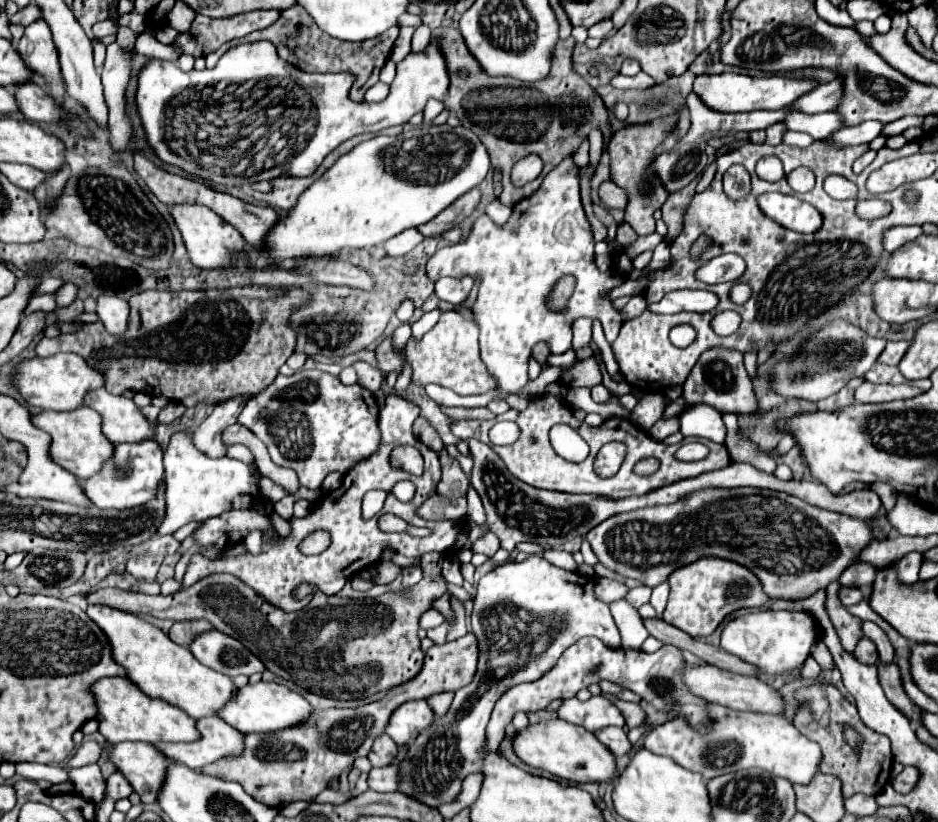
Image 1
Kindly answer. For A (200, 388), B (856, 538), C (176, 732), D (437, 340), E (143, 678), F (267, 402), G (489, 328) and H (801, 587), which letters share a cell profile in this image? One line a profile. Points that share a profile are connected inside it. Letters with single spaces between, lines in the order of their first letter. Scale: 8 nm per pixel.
A
B H
C
D
E
F
G

